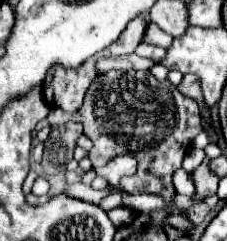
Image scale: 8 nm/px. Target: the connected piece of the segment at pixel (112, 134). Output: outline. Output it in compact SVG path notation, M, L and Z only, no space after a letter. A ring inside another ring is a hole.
M109 71L99 75L87 89L79 111L63 113L51 109L47 119L51 127L69 121L81 123L83 133L93 141L89 155L95 167L101 165L99 161L111 161L131 151L137 159L137 171L121 179L123 189L129 193L157 193L165 199L175 195L171 175L181 167L193 139L203 129L197 101L181 95L169 81L157 81L151 75L139 81L139 71Z

